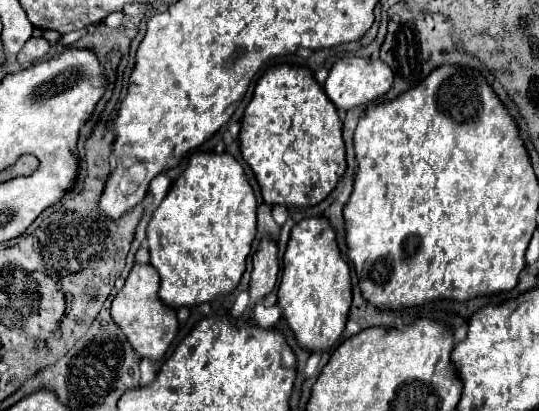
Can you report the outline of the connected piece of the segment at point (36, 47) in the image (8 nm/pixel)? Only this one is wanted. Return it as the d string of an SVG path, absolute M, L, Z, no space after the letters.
M29 38L25 42L25 46L21 48L21 52L17 54L17 62L19 64L31 64L43 56L47 56L49 52L49 42L45 38Z

